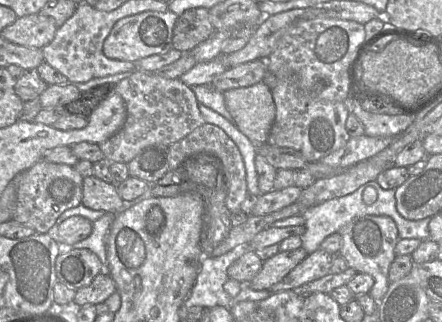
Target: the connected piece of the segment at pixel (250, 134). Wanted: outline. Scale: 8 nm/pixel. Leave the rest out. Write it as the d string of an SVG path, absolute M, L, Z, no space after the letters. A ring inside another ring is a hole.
M259 82L249 87L227 90L223 95L238 130L256 146L267 143L276 115L270 88Z

